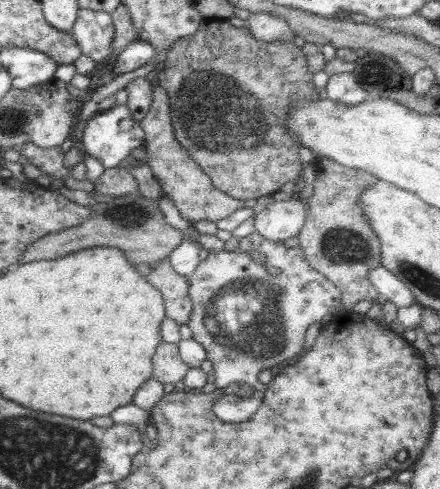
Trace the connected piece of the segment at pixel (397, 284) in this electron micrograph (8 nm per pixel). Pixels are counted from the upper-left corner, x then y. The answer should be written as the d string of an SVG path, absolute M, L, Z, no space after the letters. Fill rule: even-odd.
M384 266L370 270L369 280L377 292L384 295L387 301L393 303L397 308L407 308L416 303L410 289L396 277L395 273L388 271Z

